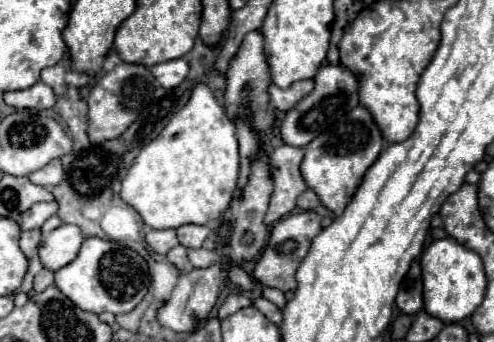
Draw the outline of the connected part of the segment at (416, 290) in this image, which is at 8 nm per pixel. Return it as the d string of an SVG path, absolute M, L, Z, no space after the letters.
M417 261L411 265L409 273L401 283L397 295L397 307L409 315L415 315L423 309L423 281L421 281L421 267Z

